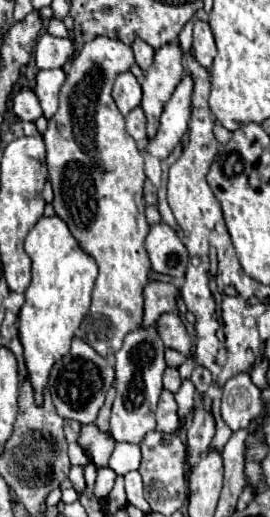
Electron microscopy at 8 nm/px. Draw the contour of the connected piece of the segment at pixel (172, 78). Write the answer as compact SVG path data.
M171 41L155 51L153 65L145 69L143 81L143 101L141 107L147 115L147 135L155 135L159 127L159 115L171 93L183 79L183 49L177 41Z

